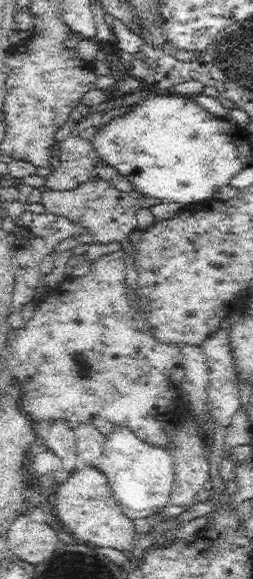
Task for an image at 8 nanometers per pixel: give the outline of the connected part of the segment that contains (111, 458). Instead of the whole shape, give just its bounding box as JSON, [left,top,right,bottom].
[98,428,175,520]

